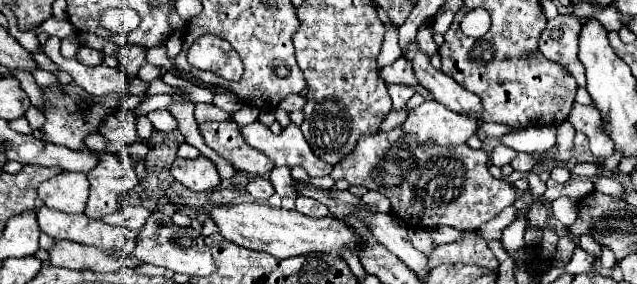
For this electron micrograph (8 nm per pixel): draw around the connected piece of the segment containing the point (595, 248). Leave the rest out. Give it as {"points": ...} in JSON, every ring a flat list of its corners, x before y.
{"points":[[582,235,579,238,579,246,595,258,599,258,601,255,601,247,589,235]]}

